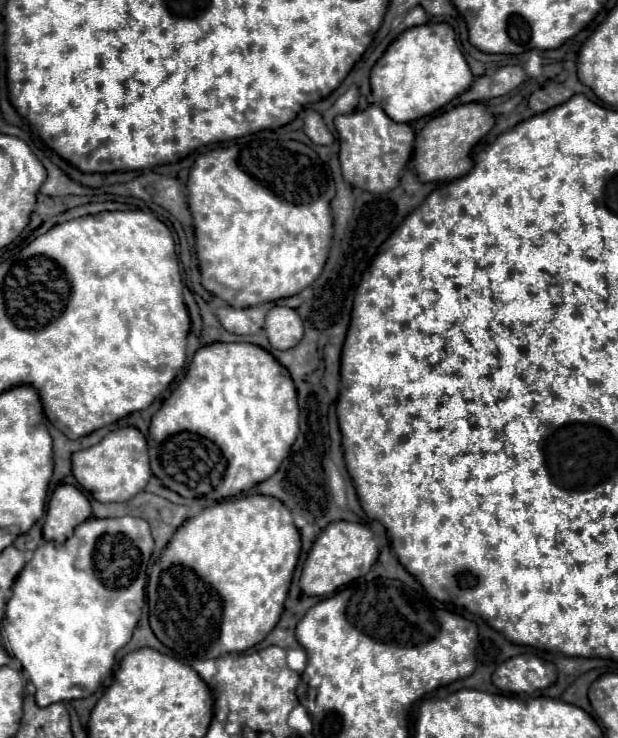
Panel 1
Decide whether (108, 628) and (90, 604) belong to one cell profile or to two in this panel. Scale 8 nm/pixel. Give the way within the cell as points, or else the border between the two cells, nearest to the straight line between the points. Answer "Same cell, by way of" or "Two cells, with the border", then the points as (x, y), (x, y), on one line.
Same cell, by way of (95, 618)

